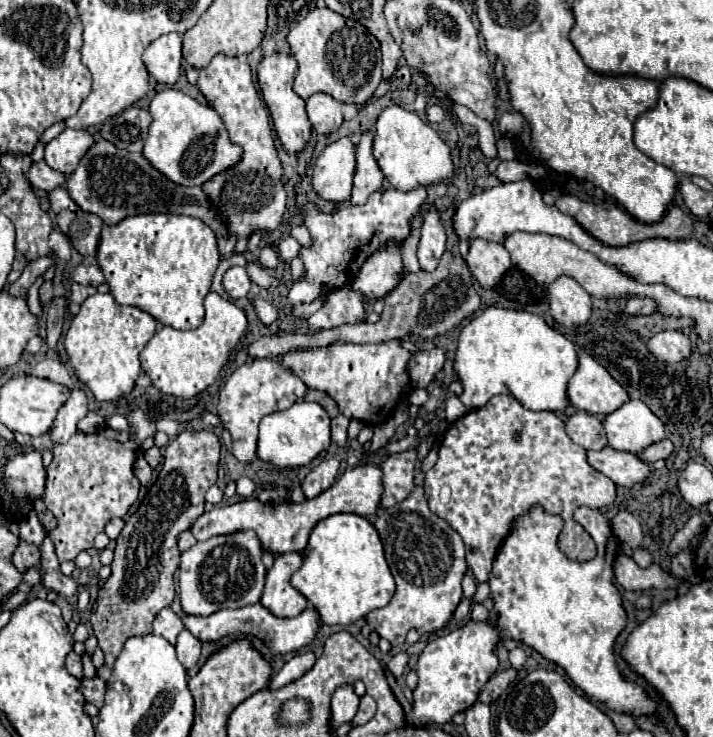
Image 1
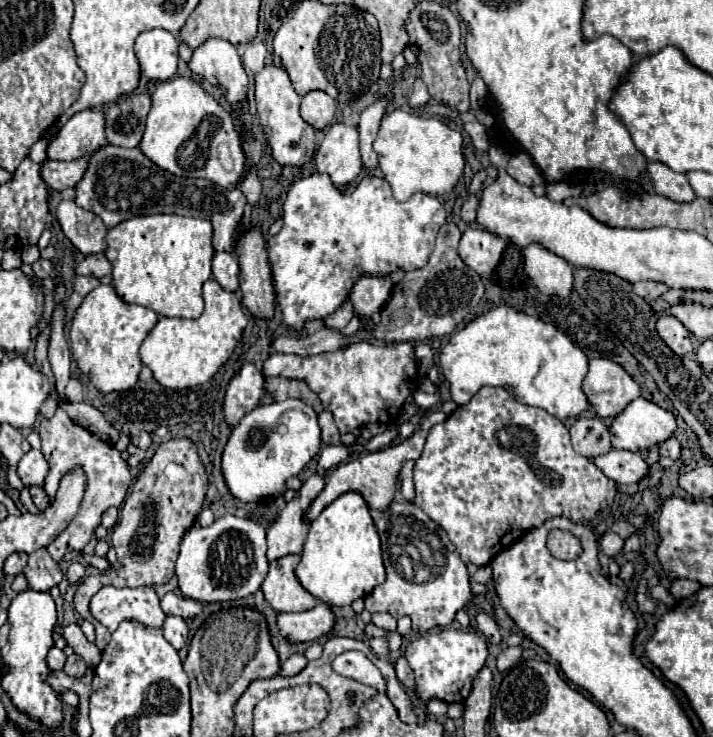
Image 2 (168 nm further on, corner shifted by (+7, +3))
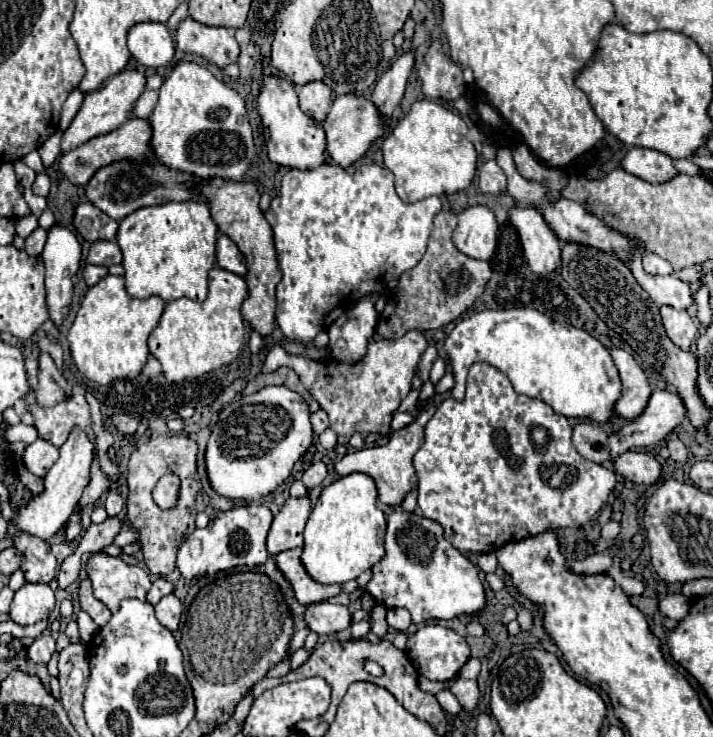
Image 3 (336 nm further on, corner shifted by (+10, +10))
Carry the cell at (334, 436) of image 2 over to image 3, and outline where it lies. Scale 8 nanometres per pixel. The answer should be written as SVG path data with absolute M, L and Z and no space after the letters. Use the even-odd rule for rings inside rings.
M317 410L315 414L311 414L311 426L315 434L321 434L325 428L329 428L329 418L325 410Z

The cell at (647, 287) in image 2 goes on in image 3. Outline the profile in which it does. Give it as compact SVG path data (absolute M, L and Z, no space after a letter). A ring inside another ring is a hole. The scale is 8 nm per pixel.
M645 252L643 254L643 268L649 274L671 274L673 272L671 264L665 258L657 256L655 252Z

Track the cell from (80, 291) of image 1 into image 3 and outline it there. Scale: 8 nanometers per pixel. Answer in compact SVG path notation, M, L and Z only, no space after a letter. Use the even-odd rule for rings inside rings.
M87 266L83 270L83 278L87 282L87 286L95 286L101 278L105 278L109 274L109 270L105 266Z

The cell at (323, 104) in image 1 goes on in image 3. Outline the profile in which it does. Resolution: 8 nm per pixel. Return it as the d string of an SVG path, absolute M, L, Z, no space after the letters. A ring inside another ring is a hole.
M309 82L297 88L297 92L299 92L301 110L313 120L323 122L333 104L333 90L325 82Z

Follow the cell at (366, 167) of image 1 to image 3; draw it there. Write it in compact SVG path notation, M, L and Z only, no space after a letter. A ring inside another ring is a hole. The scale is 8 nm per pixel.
M403 50L395 58L391 68L377 80L371 100L385 118L389 118L399 106L413 64L415 64L415 50Z

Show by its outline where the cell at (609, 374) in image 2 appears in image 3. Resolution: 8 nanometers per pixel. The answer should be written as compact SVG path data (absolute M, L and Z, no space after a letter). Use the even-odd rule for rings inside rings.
M613 348L611 354L619 368L621 382L623 382L623 396L617 402L615 412L625 420L635 420L637 416L641 416L641 412L645 410L645 404L649 402L649 396L651 396L651 386L647 382L647 374L629 352L625 352L621 348Z

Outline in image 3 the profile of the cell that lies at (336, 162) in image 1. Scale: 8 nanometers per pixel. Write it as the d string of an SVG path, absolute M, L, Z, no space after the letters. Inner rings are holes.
M343 94L343 96L337 96L331 104L331 110L323 122L323 128L327 132L327 154L329 158L347 168L351 166L353 162L357 162L369 148L371 144L381 138L387 130L387 124L385 124L385 118L381 116L381 112L377 110L377 106L365 98L365 96L357 96L357 94Z

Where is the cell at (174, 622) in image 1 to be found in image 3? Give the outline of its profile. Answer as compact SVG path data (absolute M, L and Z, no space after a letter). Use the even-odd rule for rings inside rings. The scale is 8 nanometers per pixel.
M105 552L93 554L85 568L93 586L93 596L107 604L111 612L115 612L119 602L125 598L145 600L145 594L151 586L149 572Z

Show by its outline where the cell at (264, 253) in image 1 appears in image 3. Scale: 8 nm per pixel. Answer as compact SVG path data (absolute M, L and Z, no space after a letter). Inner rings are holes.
M181 62L173 68L169 78L163 82L159 92L159 102L149 118L153 128L151 146L155 150L157 160L165 166L181 172L189 172L201 178L225 178L225 180L243 180L253 156L255 156L255 142L253 142L253 128L247 118L245 100L239 92L229 88L225 82L215 78L205 66L193 62Z

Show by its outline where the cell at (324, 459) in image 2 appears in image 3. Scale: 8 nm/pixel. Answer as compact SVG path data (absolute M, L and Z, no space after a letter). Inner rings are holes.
M313 460L311 466L301 474L301 482L311 490L315 486L319 486L327 476L327 466L321 460Z

